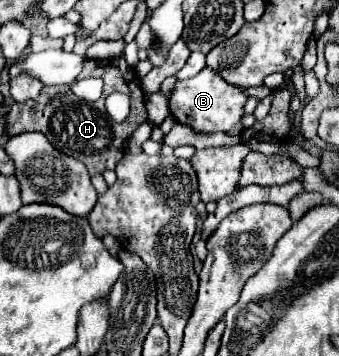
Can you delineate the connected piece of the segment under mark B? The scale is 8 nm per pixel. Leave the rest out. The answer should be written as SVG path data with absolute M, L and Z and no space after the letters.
M204 68L194 78L178 80L174 84L174 90L170 94L170 114L178 124L184 124L200 134L212 134L212 132L226 132L230 136L238 136L242 132L242 116L244 116L244 104L248 96L244 94L244 88L236 88L234 84L228 84L222 80L214 70Z

